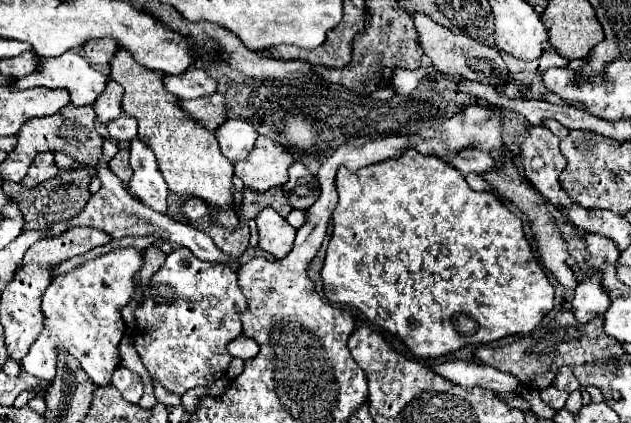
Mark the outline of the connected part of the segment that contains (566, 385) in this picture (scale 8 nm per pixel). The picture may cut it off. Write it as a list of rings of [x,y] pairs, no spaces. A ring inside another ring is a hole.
[[[563,366],[563,368],[559,370],[559,378],[555,378],[555,384],[553,384],[553,386],[559,388],[559,390],[563,390],[563,392],[579,390],[579,382],[575,380],[575,376],[573,376],[573,372],[571,372],[569,366]],[[557,380],[559,380],[559,384],[557,384]]]

